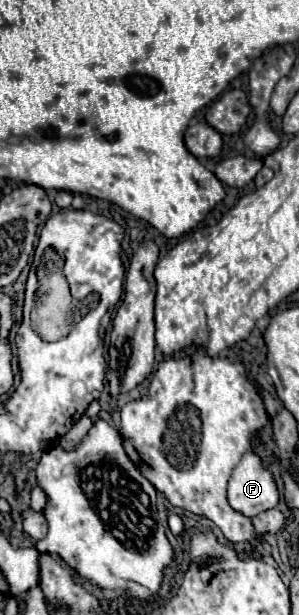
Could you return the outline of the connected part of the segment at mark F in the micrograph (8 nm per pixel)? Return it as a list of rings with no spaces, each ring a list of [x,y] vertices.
[[[255,450],[245,452],[229,480],[229,504],[253,518],[275,508],[277,500],[277,484],[273,474],[265,468],[263,458]]]

